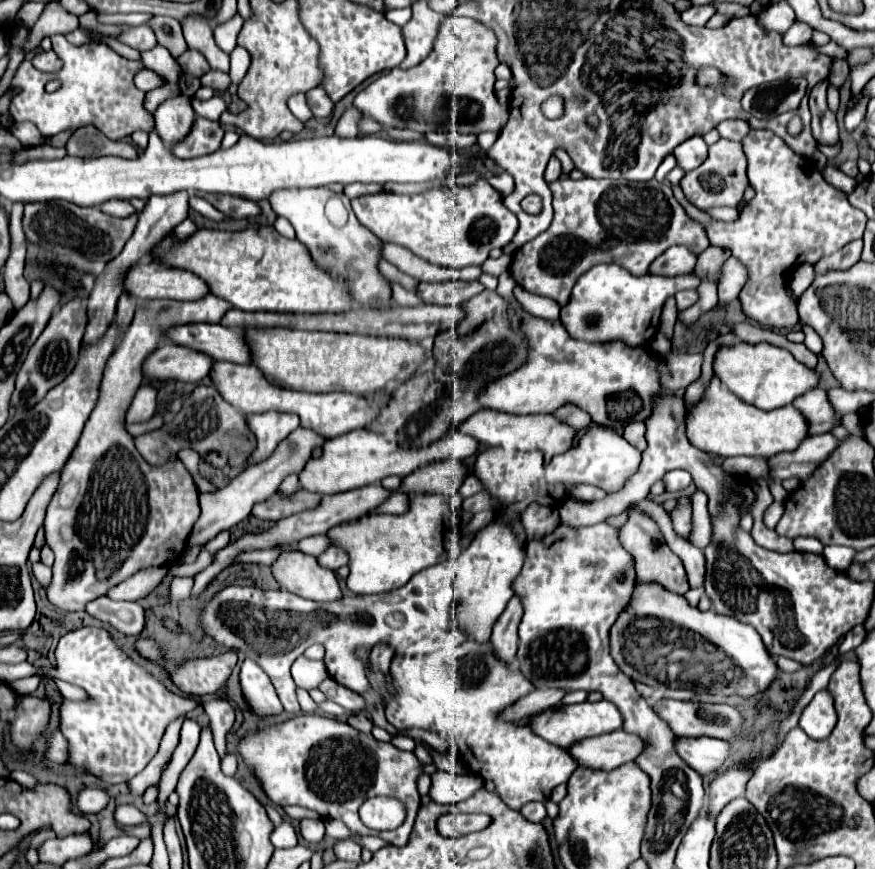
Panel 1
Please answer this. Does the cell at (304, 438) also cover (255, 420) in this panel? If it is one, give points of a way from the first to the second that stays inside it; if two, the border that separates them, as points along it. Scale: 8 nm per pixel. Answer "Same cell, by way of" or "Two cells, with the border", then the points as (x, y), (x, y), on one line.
Two cells, with the border (258, 464), (264, 461), (264, 459), (269, 458), (270, 455), (273, 455), (276, 447), (283, 440), (286, 440), (286, 437), (294, 429), (300, 426)

